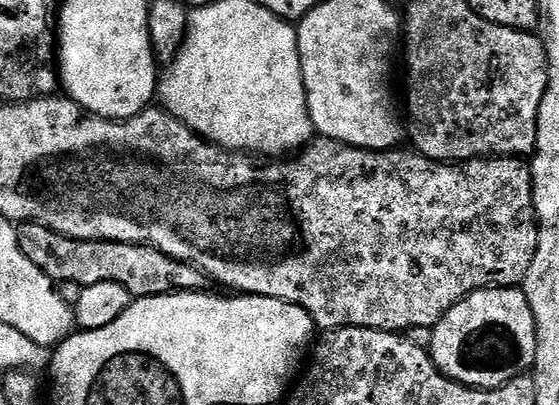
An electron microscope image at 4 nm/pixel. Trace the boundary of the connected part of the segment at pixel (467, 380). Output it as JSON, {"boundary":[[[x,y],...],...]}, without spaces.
{"boundary":[[[493,287],[474,291],[464,301],[459,301],[432,329],[432,362],[453,381],[474,389],[497,389],[510,379],[523,377],[529,372],[536,358],[536,324],[534,311],[526,299],[523,288]]]}

